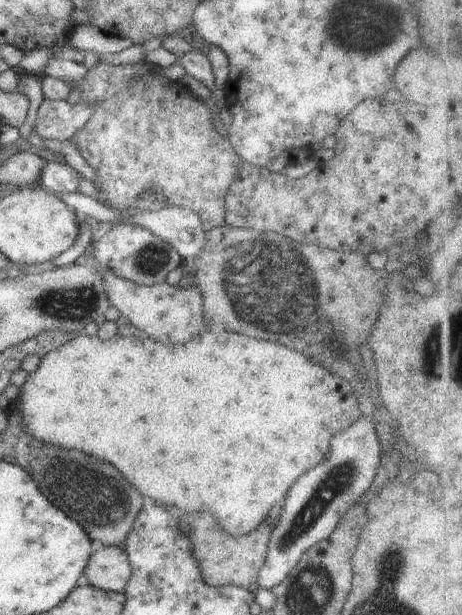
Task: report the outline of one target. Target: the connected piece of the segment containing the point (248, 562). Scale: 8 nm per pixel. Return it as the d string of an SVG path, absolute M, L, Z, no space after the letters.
M271 509L271 513L267 513L267 519L263 521L263 525L259 525L259 529L240 536L223 531L223 527L215 521L215 517L211 517L211 513L193 511L193 513L179 515L179 529L191 539L191 553L201 569L205 583L211 587L234 585L243 589L258 589L260 587L257 583L259 569L267 557L267 543L279 513L281 509Z

